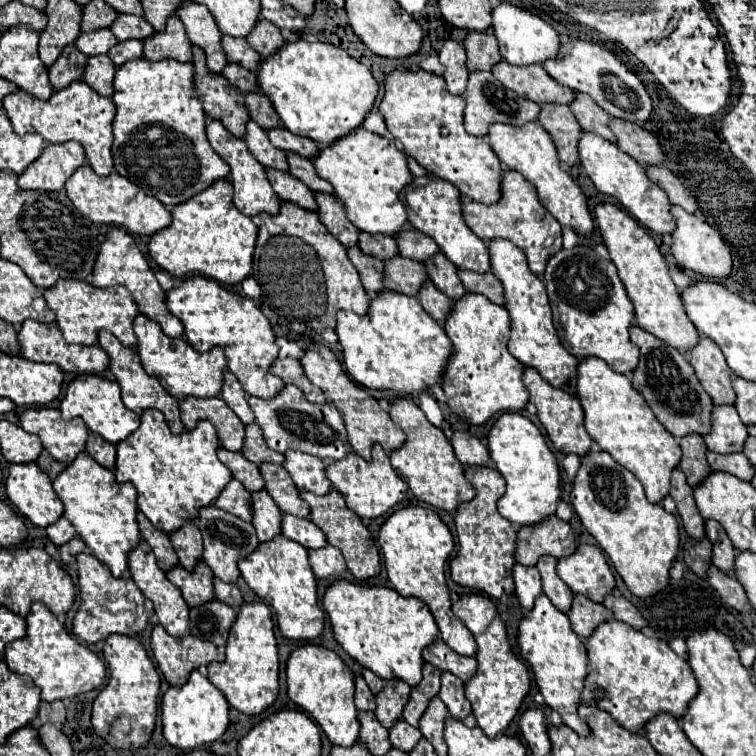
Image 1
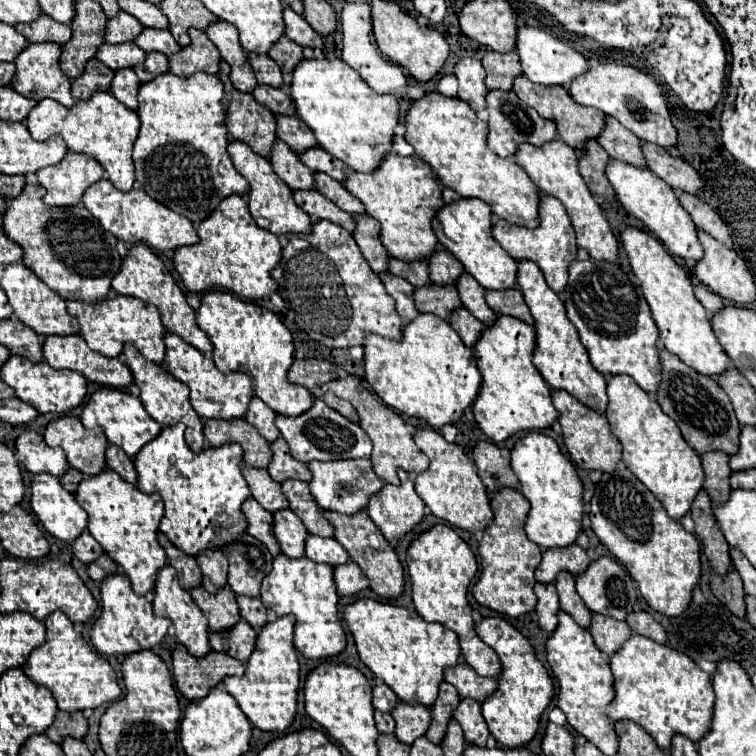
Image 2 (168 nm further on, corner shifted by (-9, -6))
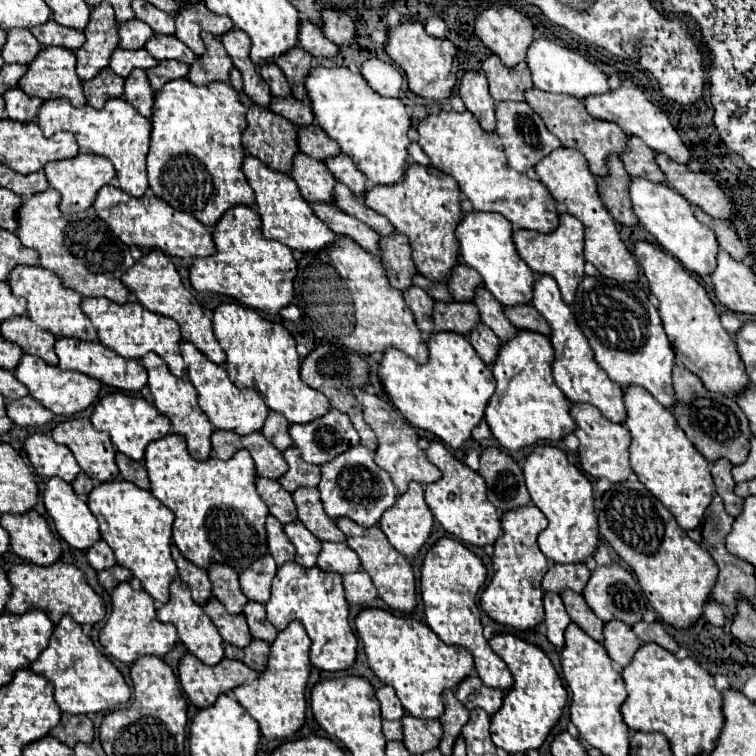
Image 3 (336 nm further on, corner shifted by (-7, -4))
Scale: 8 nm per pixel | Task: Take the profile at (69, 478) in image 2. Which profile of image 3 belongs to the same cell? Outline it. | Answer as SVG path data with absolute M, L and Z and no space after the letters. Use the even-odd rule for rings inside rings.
M79 473L79 475L75 477L75 481L71 483L71 487L73 487L73 491L75 491L75 495L77 495L79 499L87 501L87 495L89 495L89 491L95 487L95 483L93 483L93 479L89 479L85 473Z

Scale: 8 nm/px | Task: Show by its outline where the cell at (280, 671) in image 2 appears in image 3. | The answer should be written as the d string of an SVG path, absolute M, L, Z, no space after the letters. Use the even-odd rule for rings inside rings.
M291 621L283 631L277 633L269 647L267 669L249 685L235 687L235 699L245 707L245 711L259 723L263 737L285 739L291 737L305 721L305 685L309 679L309 637L299 621Z

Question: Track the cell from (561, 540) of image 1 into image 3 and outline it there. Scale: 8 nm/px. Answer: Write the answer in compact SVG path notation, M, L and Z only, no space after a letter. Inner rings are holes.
M579 563L579 565L551 565L549 571L545 573L543 581L541 581L541 587L545 591L553 591L553 593L561 593L563 589L573 589L577 593L583 591L583 587L587 585L589 581L589 575L591 571L587 569L585 563Z

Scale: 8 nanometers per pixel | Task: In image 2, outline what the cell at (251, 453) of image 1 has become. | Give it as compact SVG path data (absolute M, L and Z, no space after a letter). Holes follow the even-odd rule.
M277 439L275 443L271 443L273 447L273 459L269 463L269 475L273 481L283 483L287 479L301 479L301 481L311 481L311 471L307 465L297 463L297 459L291 457L289 453L289 445L285 443L285 439Z

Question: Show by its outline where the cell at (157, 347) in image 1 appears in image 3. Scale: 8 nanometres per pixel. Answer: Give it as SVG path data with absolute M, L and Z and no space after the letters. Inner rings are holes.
M181 341L179 351L183 361L187 363L187 379L193 383L193 387L199 393L199 407L209 417L215 429L233 431L239 435L249 435L253 431L261 431L263 421L267 417L269 407L263 403L259 393L255 389L239 389L229 377L227 371L221 365L215 365L209 361L193 343Z

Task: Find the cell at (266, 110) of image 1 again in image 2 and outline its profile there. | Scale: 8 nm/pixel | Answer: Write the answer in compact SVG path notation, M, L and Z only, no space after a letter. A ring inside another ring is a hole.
M277 115L277 137L285 143L289 143L289 147L293 147L293 151L303 153L311 147L317 147L317 139L313 135L313 131L299 119L299 117L287 117L287 115Z

